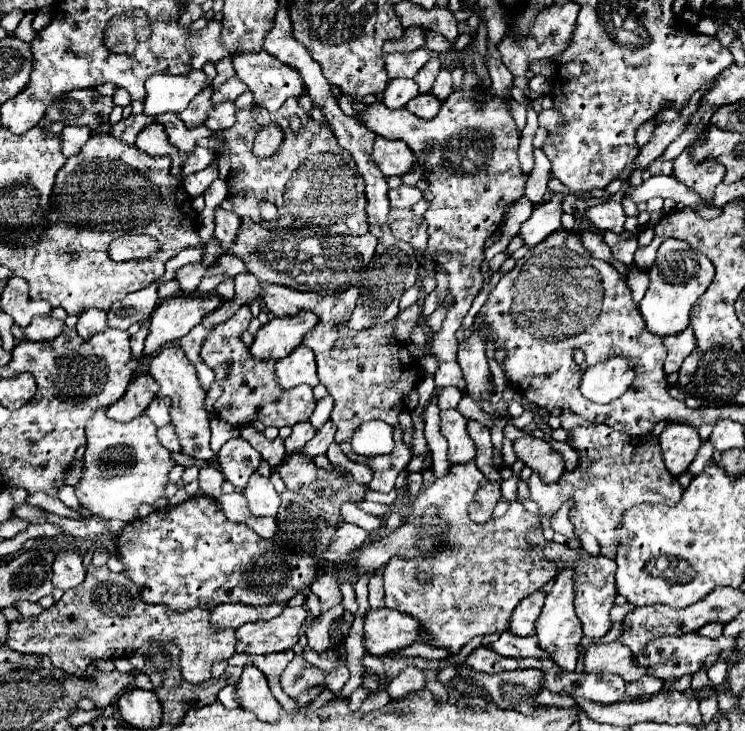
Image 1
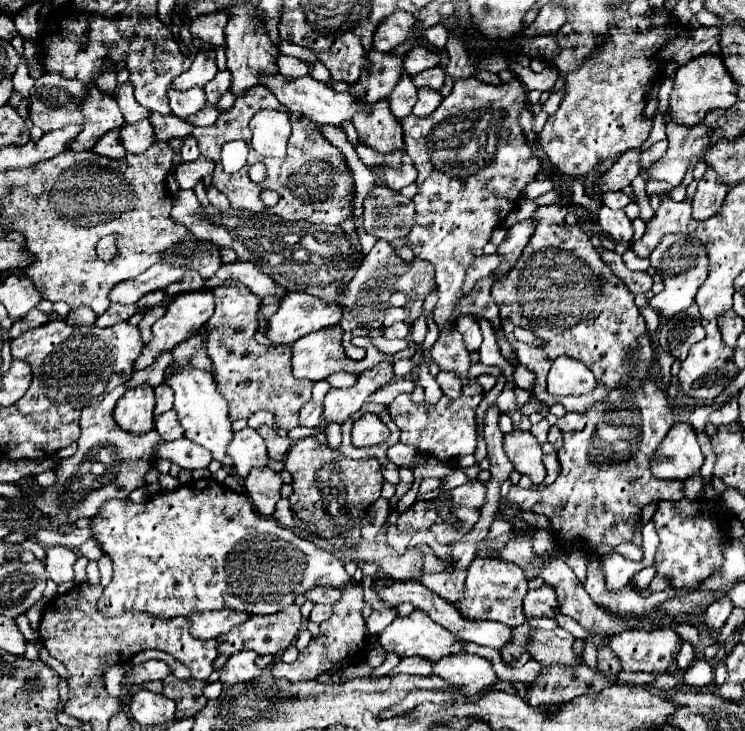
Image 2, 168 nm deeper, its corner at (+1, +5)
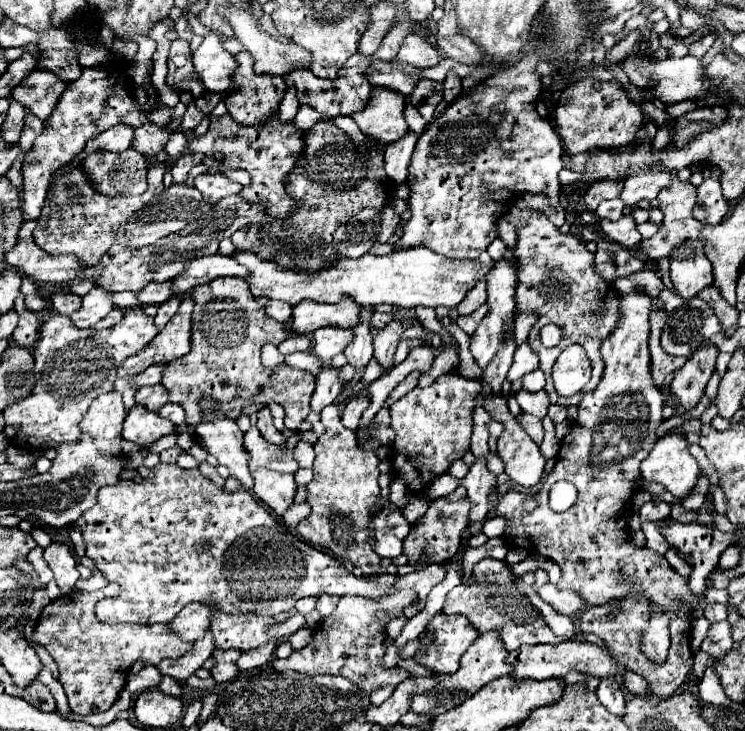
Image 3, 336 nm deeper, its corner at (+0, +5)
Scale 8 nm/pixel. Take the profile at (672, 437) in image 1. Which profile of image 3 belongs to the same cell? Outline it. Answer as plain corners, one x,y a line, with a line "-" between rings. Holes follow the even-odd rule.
666,434
642,460
642,478
664,486
676,500
682,500
696,484
700,468
688,452
688,442
682,434

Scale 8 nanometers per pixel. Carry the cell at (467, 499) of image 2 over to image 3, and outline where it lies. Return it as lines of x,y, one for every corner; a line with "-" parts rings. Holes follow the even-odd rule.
436,498
430,502
430,508
426,514
418,520
418,524
412,526
408,536
402,542
402,554
408,556
408,564
418,564
422,562
424,566
428,564
444,564
448,562
460,546
460,532
468,524
468,510
470,510
470,500
462,498
458,502
446,502
444,498

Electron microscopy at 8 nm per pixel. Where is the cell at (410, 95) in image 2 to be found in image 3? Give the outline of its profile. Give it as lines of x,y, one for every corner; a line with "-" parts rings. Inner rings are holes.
406,106
406,122
408,122
408,126
410,126
410,130
414,132
414,134
422,134
422,130
426,130
426,126
428,126
428,122
418,114
418,110
414,108
414,106

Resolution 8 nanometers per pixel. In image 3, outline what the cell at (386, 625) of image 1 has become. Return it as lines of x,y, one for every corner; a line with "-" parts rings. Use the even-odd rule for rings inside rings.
440,612
424,632
434,636
434,646
428,646
424,656
416,656
416,662
444,674
454,674
460,668
462,654
474,638
478,638
478,630
474,630
466,616
448,616
444,612

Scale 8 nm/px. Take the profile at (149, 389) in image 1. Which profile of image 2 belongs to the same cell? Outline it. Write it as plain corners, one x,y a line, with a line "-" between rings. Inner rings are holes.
141,384
129,388
113,410
115,422
133,434
141,434
153,428
153,408
155,408
155,394
153,386

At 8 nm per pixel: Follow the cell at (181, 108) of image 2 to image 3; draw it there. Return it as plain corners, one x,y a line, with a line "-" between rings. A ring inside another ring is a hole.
174,40
170,44
168,54
168,86
176,90
190,90
194,98
200,98
204,94
202,82
194,78
194,66
192,66
192,50
186,40

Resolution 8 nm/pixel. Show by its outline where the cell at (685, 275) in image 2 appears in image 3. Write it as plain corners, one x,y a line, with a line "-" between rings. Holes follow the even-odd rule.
688,240
672,252
670,278
674,282
674,288
678,290
678,296
682,296
684,300
694,298
702,288
712,286
712,264
706,258
700,242

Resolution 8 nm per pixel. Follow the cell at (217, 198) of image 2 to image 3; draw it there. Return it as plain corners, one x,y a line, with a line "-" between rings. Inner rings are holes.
220,174
196,176
194,186
202,192
202,200
208,202
208,204
216,204
222,198
238,194
242,190
242,186
238,182
232,182
226,176
220,176

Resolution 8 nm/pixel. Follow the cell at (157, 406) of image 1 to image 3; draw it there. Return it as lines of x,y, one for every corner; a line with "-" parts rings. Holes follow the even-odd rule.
156,384
156,386
140,388
134,398
136,398
136,404
146,406
150,412
158,412
168,402
168,392
164,390
162,384

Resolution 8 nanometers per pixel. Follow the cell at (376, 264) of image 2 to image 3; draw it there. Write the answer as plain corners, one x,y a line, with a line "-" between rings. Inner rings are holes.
368,308
368,312
362,312
362,322
360,322
358,326
354,326
354,340
352,340
352,344
344,350
344,354
346,354
346,358
348,358
348,364
350,364
352,368
356,368
356,380
362,378
364,368
366,368
366,364
370,362
372,352
374,352
374,348
372,348
372,334
370,334
370,330
368,330
370,316
372,316
370,308

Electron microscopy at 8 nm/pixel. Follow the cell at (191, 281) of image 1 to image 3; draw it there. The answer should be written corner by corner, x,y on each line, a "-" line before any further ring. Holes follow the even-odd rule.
96,286
94,290
90,290
90,294
86,294
82,298
82,310
78,310
78,314
70,316
70,320
76,328
92,328
112,308
114,308
114,304
112,304
110,292

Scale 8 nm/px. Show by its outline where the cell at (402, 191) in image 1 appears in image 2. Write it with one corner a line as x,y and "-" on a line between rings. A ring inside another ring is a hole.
403,156
403,168
401,170
385,170
385,184
395,192
401,190
403,186
411,184
415,178
417,178
417,170
415,170
409,156

